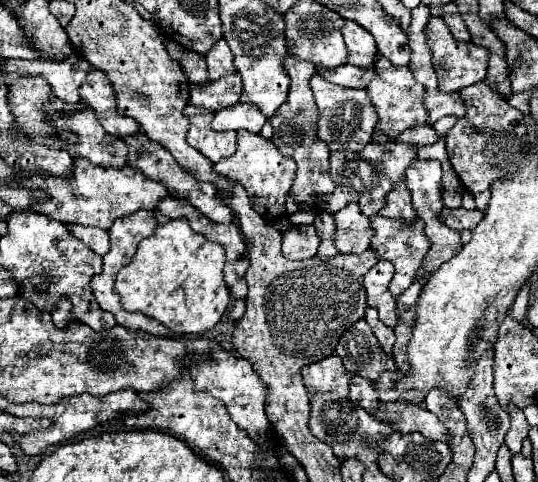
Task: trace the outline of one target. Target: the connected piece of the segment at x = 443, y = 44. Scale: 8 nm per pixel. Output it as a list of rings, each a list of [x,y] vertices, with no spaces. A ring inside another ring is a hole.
[[[432,17],[426,25],[428,45],[432,49],[432,61],[434,69],[438,73],[438,89],[440,91],[460,91],[468,85],[474,85],[478,81],[486,79],[486,67],[488,67],[488,53],[482,47],[476,47],[474,43],[460,43],[454,41],[450,29],[444,25],[440,17]]]

